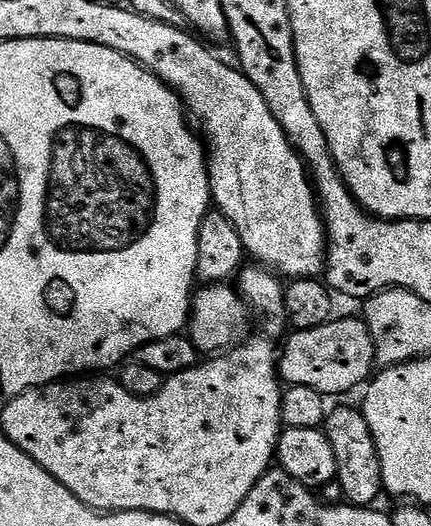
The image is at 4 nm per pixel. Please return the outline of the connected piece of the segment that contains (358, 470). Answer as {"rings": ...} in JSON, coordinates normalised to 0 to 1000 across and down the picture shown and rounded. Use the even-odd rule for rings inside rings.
{"rings":[[[814,774],[770,776],[759,789],[749,817],[773,846],[775,869],[782,871],[780,920],[789,926],[798,949],[812,962],[863,962],[877,941],[886,939],[889,909],[884,907],[882,876],[872,869],[872,846],[863,819],[847,800],[840,779]]]}

